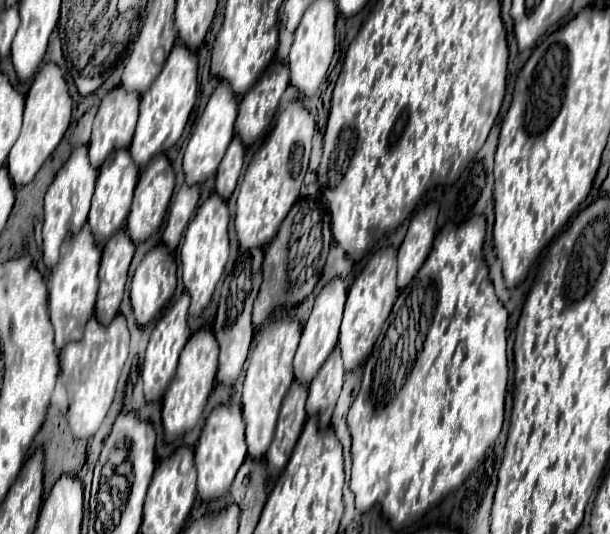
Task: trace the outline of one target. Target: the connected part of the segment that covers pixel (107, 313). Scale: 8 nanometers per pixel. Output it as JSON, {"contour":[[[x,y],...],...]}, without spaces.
{"contour":[[[122,229],[106,243],[100,263],[100,291],[96,301],[96,319],[108,325],[116,315],[124,297],[128,267],[134,257],[134,243]]]}

